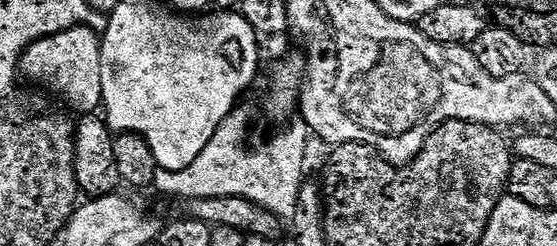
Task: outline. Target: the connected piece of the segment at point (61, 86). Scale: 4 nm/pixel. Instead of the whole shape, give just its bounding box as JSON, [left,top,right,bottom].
[20,27,107,113]

